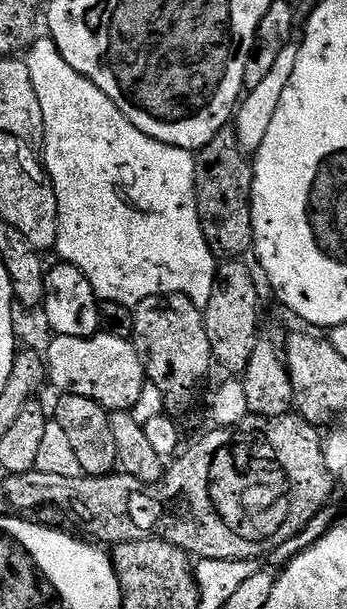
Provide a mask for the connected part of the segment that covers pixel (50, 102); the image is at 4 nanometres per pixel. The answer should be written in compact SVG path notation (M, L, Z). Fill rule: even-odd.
M37 36L28 46L26 60L30 71L30 83L34 83L34 91L38 95L38 104L42 107L42 119L44 120L42 160L45 169L48 171L48 177L52 180L54 195L58 203L58 215L56 216L58 239L56 240L55 252L60 253L59 260L78 267L78 271L82 271L82 275L86 275L86 279L90 279L90 287L96 292L100 301L113 301L114 303L135 307L141 301L151 297L181 293L182 296L189 297L197 307L204 310L210 303L210 291L214 291L218 257L208 246L208 240L202 231L202 223L198 215L196 158L193 150L167 145L158 139L150 139L150 135L138 131L138 127L134 127L134 123L130 123L130 119L126 119L126 115L122 115L122 111L118 111L118 107L114 107L114 103L105 93L98 91L98 87L94 87L94 83L90 83L90 79L78 75L78 71L74 71L74 67L70 67L70 63L66 63L66 59L62 59L62 55L56 44L53 43L51 36L43 36Z

